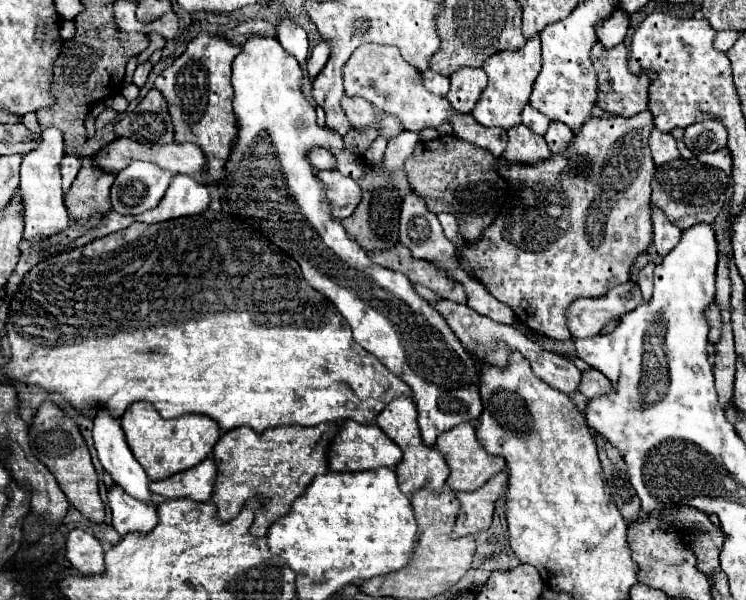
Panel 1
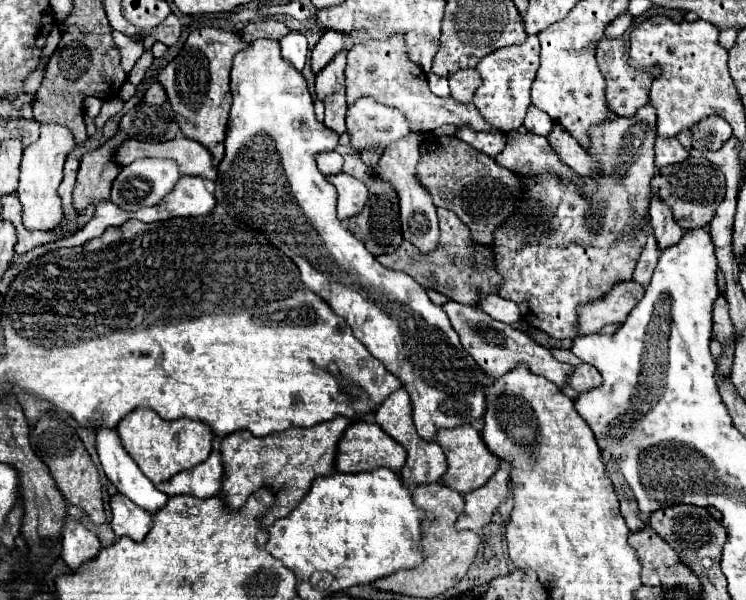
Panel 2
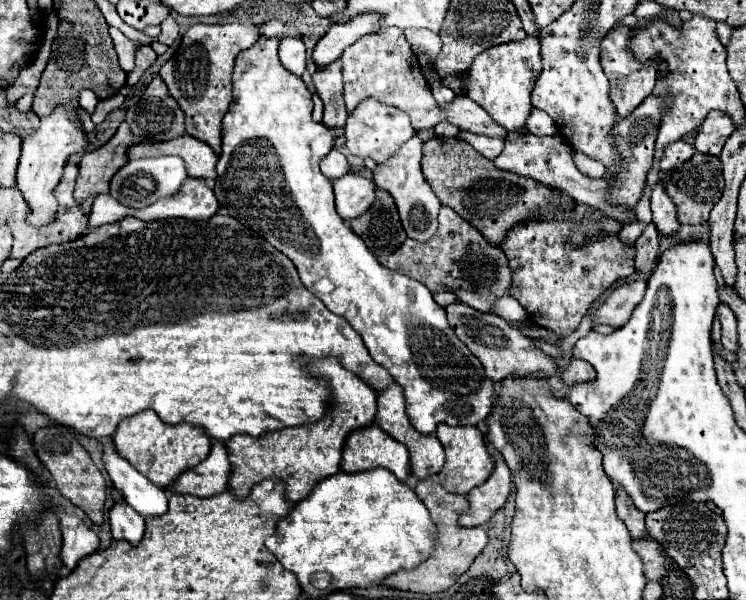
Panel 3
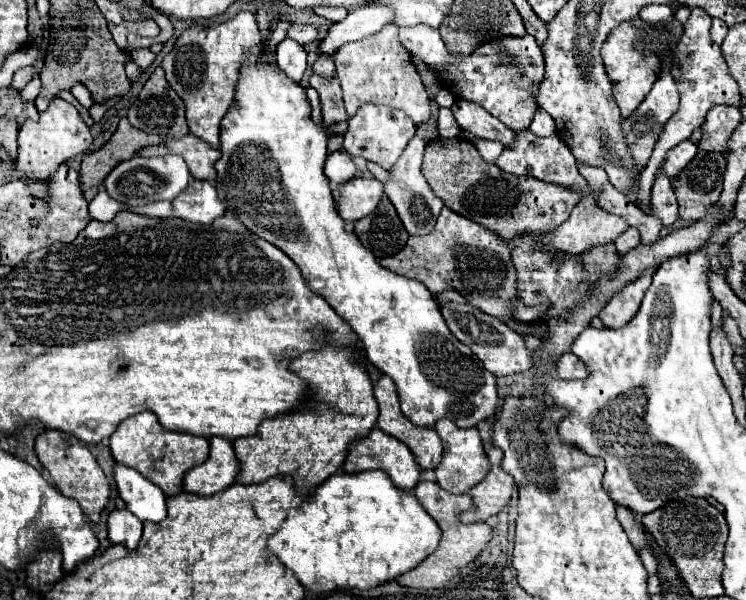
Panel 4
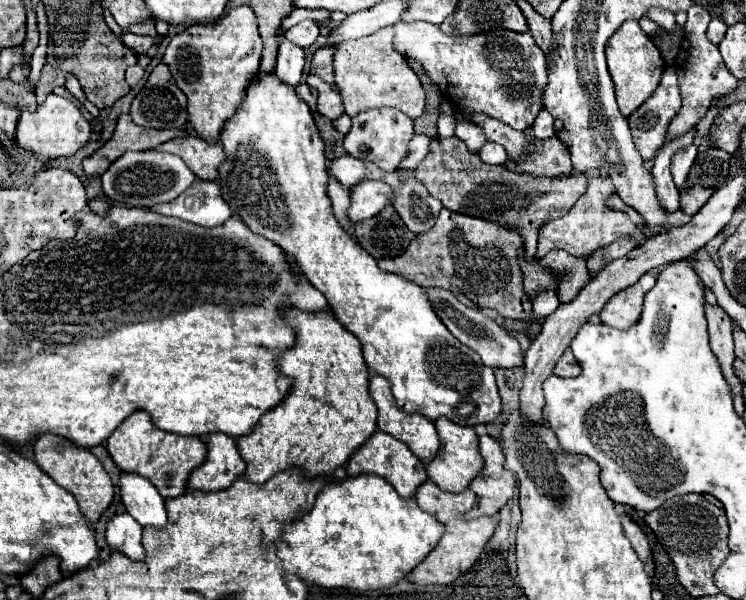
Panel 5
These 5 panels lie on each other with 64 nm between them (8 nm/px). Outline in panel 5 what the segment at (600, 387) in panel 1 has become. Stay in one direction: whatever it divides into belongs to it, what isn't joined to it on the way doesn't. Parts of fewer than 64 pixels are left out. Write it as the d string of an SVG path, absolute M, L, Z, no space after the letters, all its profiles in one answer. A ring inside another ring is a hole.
M568 348L568 350L562 354L562 358L556 362L554 374L556 374L556 376L570 376L570 378L574 378L574 376L580 374L580 366L578 366L578 362L576 362L576 358L574 358L574 354L572 354L570 348Z

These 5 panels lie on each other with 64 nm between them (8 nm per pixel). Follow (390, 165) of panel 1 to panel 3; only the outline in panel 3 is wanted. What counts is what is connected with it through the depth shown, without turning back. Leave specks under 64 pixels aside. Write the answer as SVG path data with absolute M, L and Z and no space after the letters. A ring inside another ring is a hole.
M412 136L412 140L408 140L408 144L404 144L404 148L400 148L400 152L392 156L392 160L388 160L388 164L378 164L378 170L374 172L374 180L378 188L386 190L394 198L408 238L428 240L436 232L436 226L438 226L436 218L442 204L432 192L426 178L422 176L420 160L422 160L422 140L418 136Z

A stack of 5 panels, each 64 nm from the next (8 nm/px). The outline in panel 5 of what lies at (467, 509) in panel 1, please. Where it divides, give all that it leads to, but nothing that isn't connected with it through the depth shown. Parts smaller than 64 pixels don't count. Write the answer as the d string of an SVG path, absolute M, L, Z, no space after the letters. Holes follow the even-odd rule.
M480 436L478 450L484 460L482 472L470 482L476 494L476 506L466 514L468 520L478 516L494 516L512 498L516 488L516 474L504 468L504 448L492 436Z

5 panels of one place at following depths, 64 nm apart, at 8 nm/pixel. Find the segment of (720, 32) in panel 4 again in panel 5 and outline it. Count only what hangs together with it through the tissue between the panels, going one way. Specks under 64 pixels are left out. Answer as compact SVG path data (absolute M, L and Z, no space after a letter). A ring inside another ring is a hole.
M712 18L712 22L710 22L710 26L708 26L708 40L712 42L712 44L720 44L720 40L724 38L724 34L726 34L726 24L720 20L720 18Z

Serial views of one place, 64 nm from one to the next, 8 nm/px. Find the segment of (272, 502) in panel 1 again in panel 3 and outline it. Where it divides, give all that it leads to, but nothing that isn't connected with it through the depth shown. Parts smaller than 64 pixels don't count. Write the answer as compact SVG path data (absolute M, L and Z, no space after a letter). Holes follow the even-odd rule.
M326 356L326 358L320 358L320 360L314 358L306 366L308 366L308 372L312 376L316 376L316 378L320 376L332 388L330 390L330 400L332 402L328 402L328 408L326 408L328 412L324 414L324 418L320 418L320 420L316 420L312 424L290 426L290 428L282 428L282 430L268 430L258 438L252 438L252 436L246 436L246 434L238 434L238 436L230 438L226 442L226 446L230 450L230 460L232 460L232 476L230 476L228 484L230 484L230 488L234 490L236 496L246 496L254 484L258 484L258 482L262 482L266 478L274 478L274 480L284 480L286 482L286 498L290 502L296 504L296 502L304 500L320 480L340 472L342 448L344 448L346 438L354 430L362 430L362 428L366 428L368 424L374 422L374 416L376 416L376 392L362 378L358 378L354 372L344 368L336 356Z

